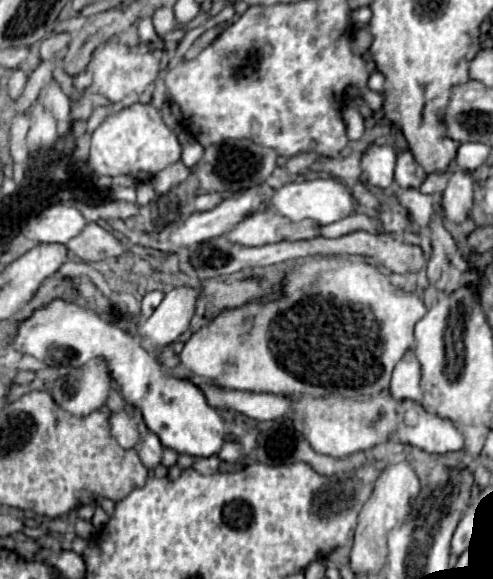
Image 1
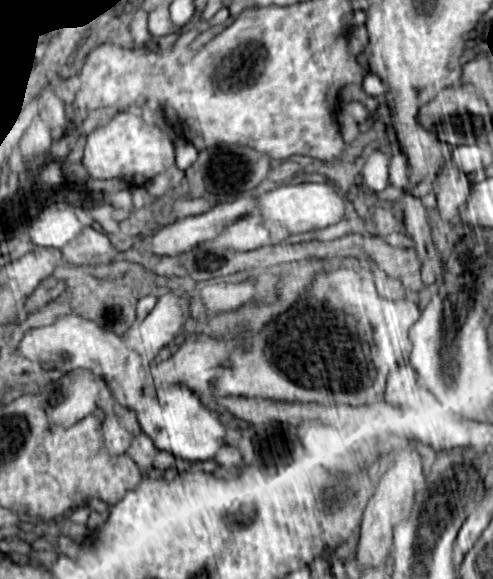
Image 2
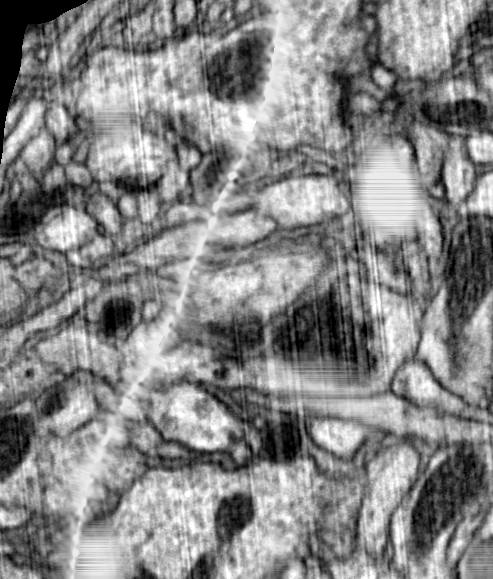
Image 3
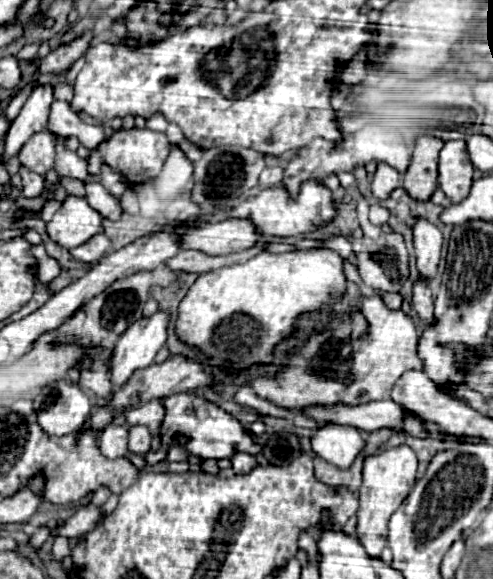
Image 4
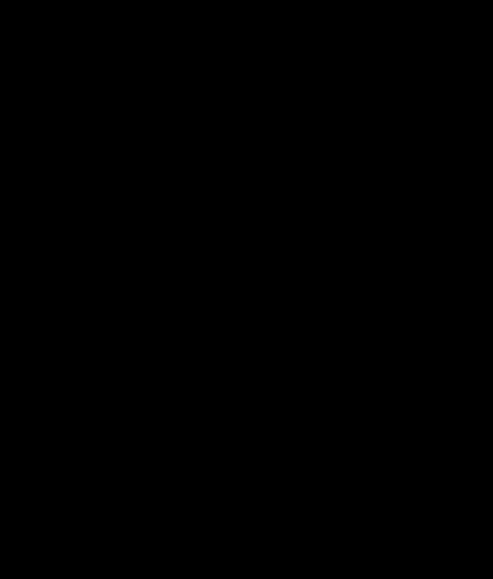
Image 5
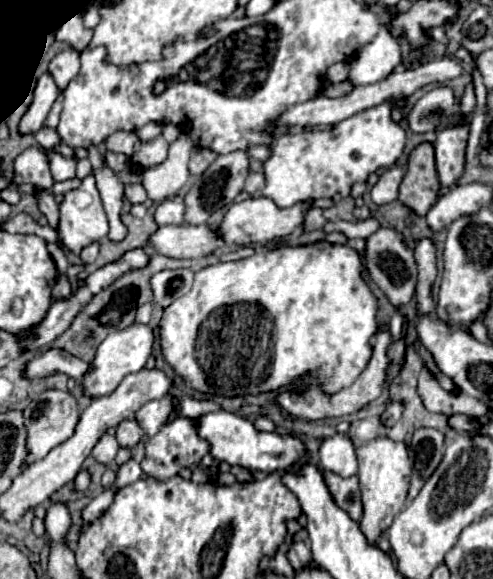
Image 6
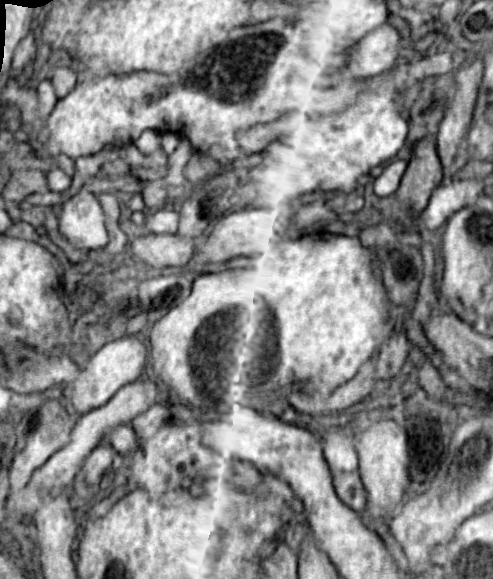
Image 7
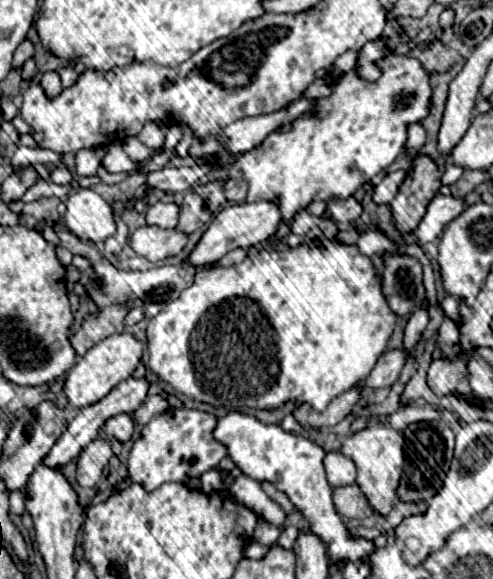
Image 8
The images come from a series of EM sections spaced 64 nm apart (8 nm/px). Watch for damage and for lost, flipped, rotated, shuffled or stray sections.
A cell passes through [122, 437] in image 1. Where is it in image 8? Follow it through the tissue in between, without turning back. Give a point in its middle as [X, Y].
[95, 458]

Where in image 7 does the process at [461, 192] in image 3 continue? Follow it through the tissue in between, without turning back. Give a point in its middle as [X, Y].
[457, 123]

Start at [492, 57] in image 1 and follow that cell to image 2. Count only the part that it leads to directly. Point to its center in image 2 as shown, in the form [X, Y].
[478, 72]

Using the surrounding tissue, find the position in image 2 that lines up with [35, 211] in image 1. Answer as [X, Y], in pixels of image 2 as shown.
[29, 214]

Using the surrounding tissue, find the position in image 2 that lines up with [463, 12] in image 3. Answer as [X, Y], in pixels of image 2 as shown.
[455, 21]

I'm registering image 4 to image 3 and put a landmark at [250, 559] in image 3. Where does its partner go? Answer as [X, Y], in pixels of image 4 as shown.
[248, 565]

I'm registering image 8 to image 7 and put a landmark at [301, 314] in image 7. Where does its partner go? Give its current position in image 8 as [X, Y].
[299, 322]

